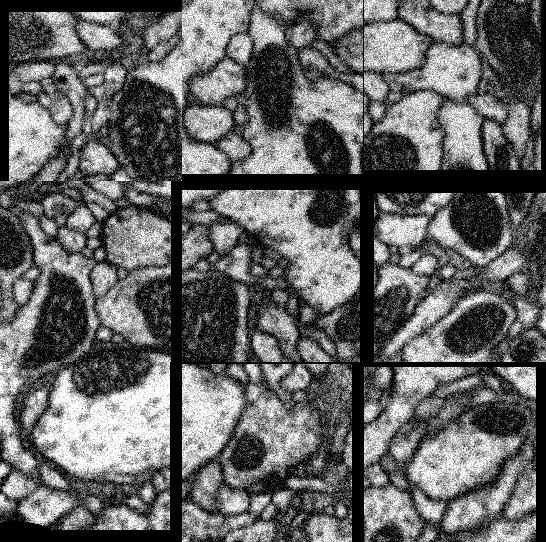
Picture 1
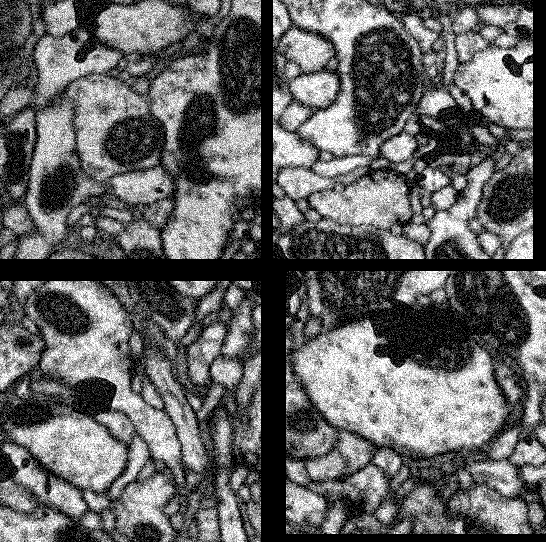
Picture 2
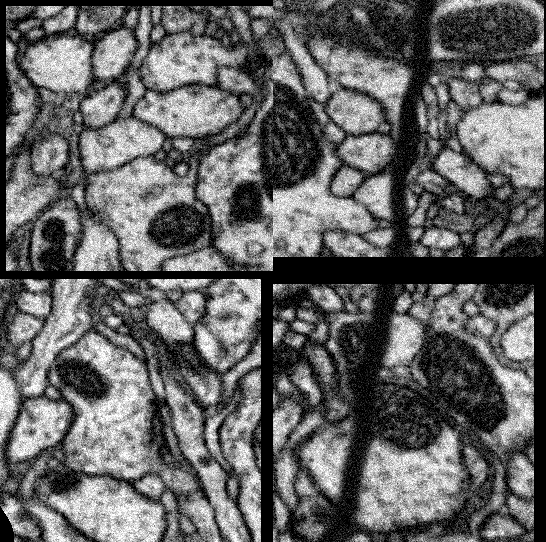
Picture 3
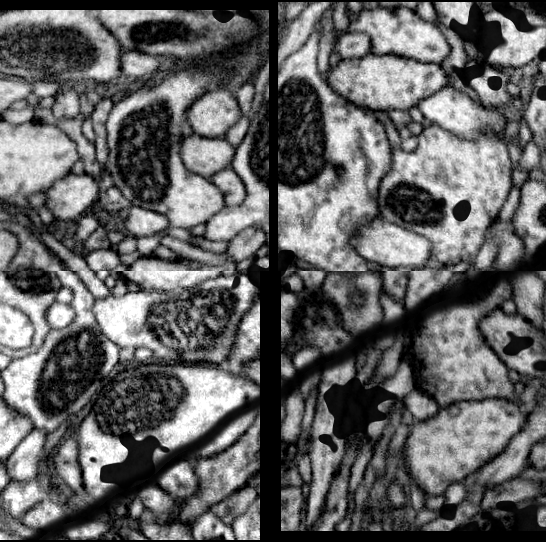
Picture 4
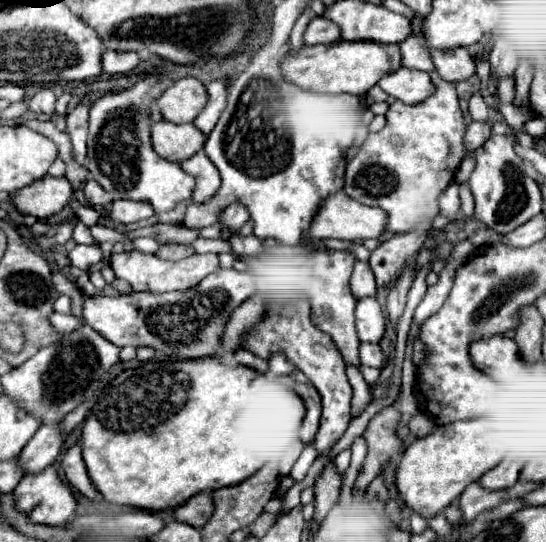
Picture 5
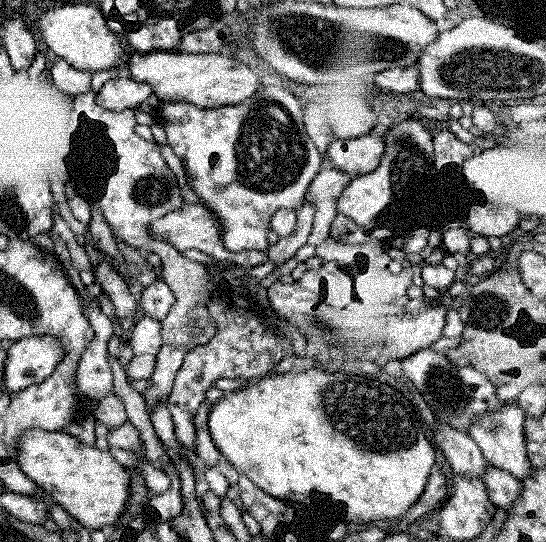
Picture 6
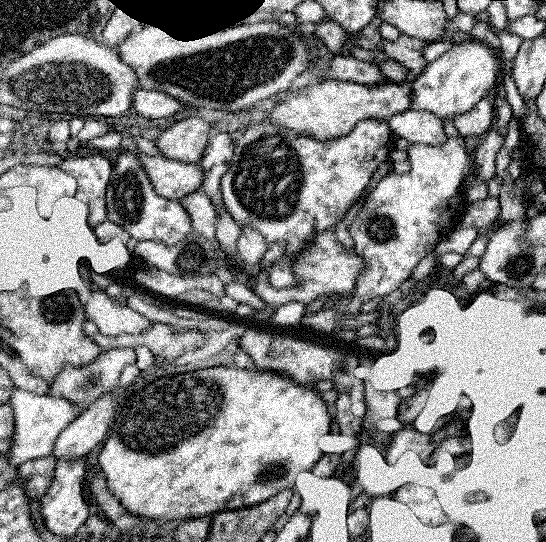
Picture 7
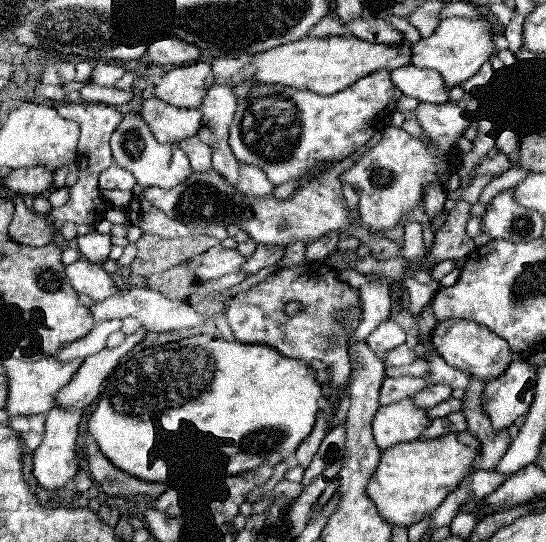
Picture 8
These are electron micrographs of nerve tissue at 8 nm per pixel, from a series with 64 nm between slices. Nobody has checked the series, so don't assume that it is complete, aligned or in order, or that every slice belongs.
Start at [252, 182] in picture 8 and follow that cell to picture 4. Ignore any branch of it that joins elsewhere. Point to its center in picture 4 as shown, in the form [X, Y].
[243, 246]

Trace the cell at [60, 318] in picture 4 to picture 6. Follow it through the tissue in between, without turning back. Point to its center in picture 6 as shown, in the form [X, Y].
[443, 343]

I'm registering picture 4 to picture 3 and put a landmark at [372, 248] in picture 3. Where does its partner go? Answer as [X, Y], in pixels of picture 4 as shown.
[217, 253]

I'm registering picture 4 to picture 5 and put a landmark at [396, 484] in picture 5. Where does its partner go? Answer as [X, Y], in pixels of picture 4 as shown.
[396, 463]

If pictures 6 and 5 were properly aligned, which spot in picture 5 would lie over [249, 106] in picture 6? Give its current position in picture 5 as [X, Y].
[277, 92]

